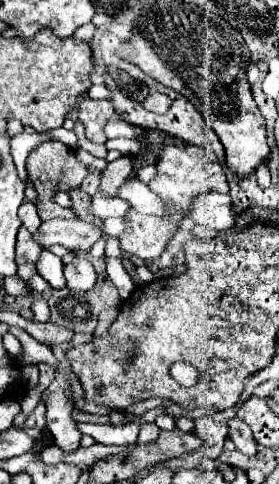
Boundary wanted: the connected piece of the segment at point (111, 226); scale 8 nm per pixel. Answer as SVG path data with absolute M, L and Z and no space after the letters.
M124 217L104 219L104 233L106 233L108 237L118 237L124 227L126 227L126 219L124 219Z

